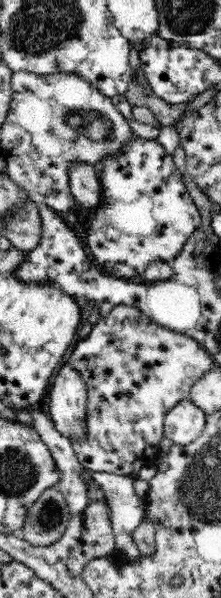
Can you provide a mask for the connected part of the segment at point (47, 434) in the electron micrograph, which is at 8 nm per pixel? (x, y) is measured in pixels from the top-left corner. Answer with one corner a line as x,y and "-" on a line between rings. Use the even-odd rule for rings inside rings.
36,407
29,408
28,411
32,417
33,428
38,431
56,461
60,473
57,488
65,496
70,514
78,514
91,502
86,495
87,483
81,478
84,467
77,459
71,440
58,432
54,423
42,411

